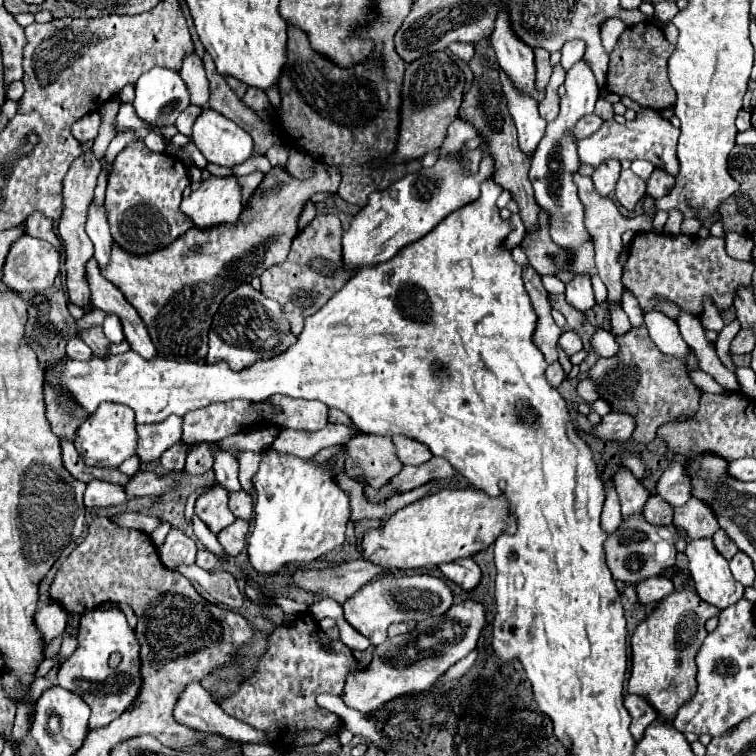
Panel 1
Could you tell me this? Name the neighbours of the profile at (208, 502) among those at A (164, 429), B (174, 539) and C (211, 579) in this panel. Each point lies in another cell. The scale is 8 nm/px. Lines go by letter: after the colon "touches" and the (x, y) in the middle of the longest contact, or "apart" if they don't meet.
A: apart
B: apart
C: apart

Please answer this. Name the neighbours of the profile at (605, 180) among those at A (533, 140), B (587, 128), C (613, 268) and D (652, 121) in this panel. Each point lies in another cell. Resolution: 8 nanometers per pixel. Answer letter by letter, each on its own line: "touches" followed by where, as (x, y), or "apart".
A: apart
B: apart
C: touches (596, 189)
D: touches (608, 158)

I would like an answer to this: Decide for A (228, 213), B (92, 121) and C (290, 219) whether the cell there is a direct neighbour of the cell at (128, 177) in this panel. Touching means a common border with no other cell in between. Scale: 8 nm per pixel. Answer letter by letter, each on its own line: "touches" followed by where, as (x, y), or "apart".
A: touches (184, 213)
B: apart
C: touches (153, 250)

